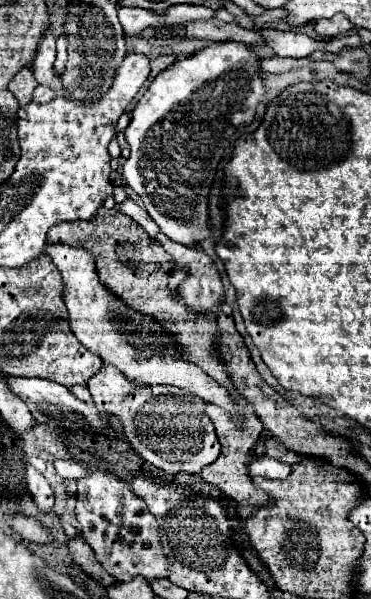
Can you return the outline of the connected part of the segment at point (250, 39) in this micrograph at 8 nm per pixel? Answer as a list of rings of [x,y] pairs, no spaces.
[[[211,18],[211,20],[197,20],[197,22],[189,22],[185,28],[187,38],[199,38],[199,40],[209,40],[209,42],[225,42],[225,40],[237,40],[237,42],[245,42],[249,46],[257,46],[257,44],[265,44],[263,36],[259,32],[249,32],[249,30],[241,30],[239,24],[227,24],[219,18]]]

